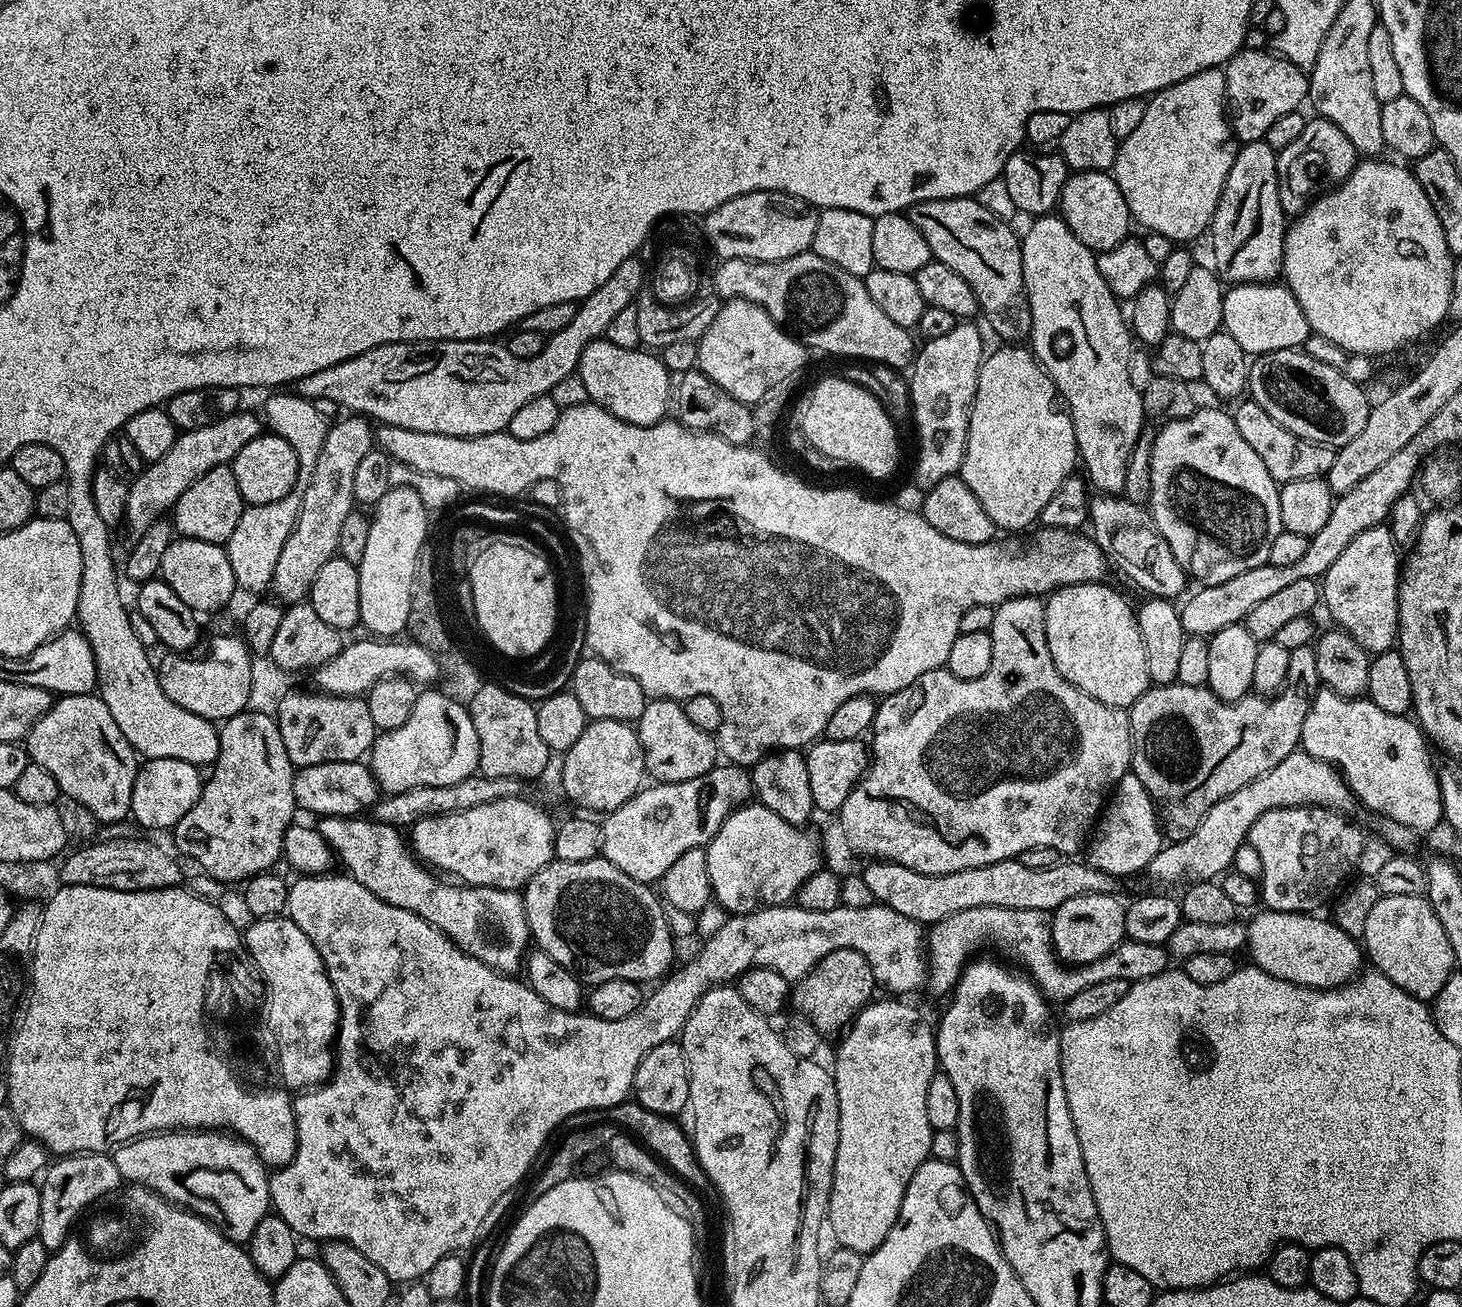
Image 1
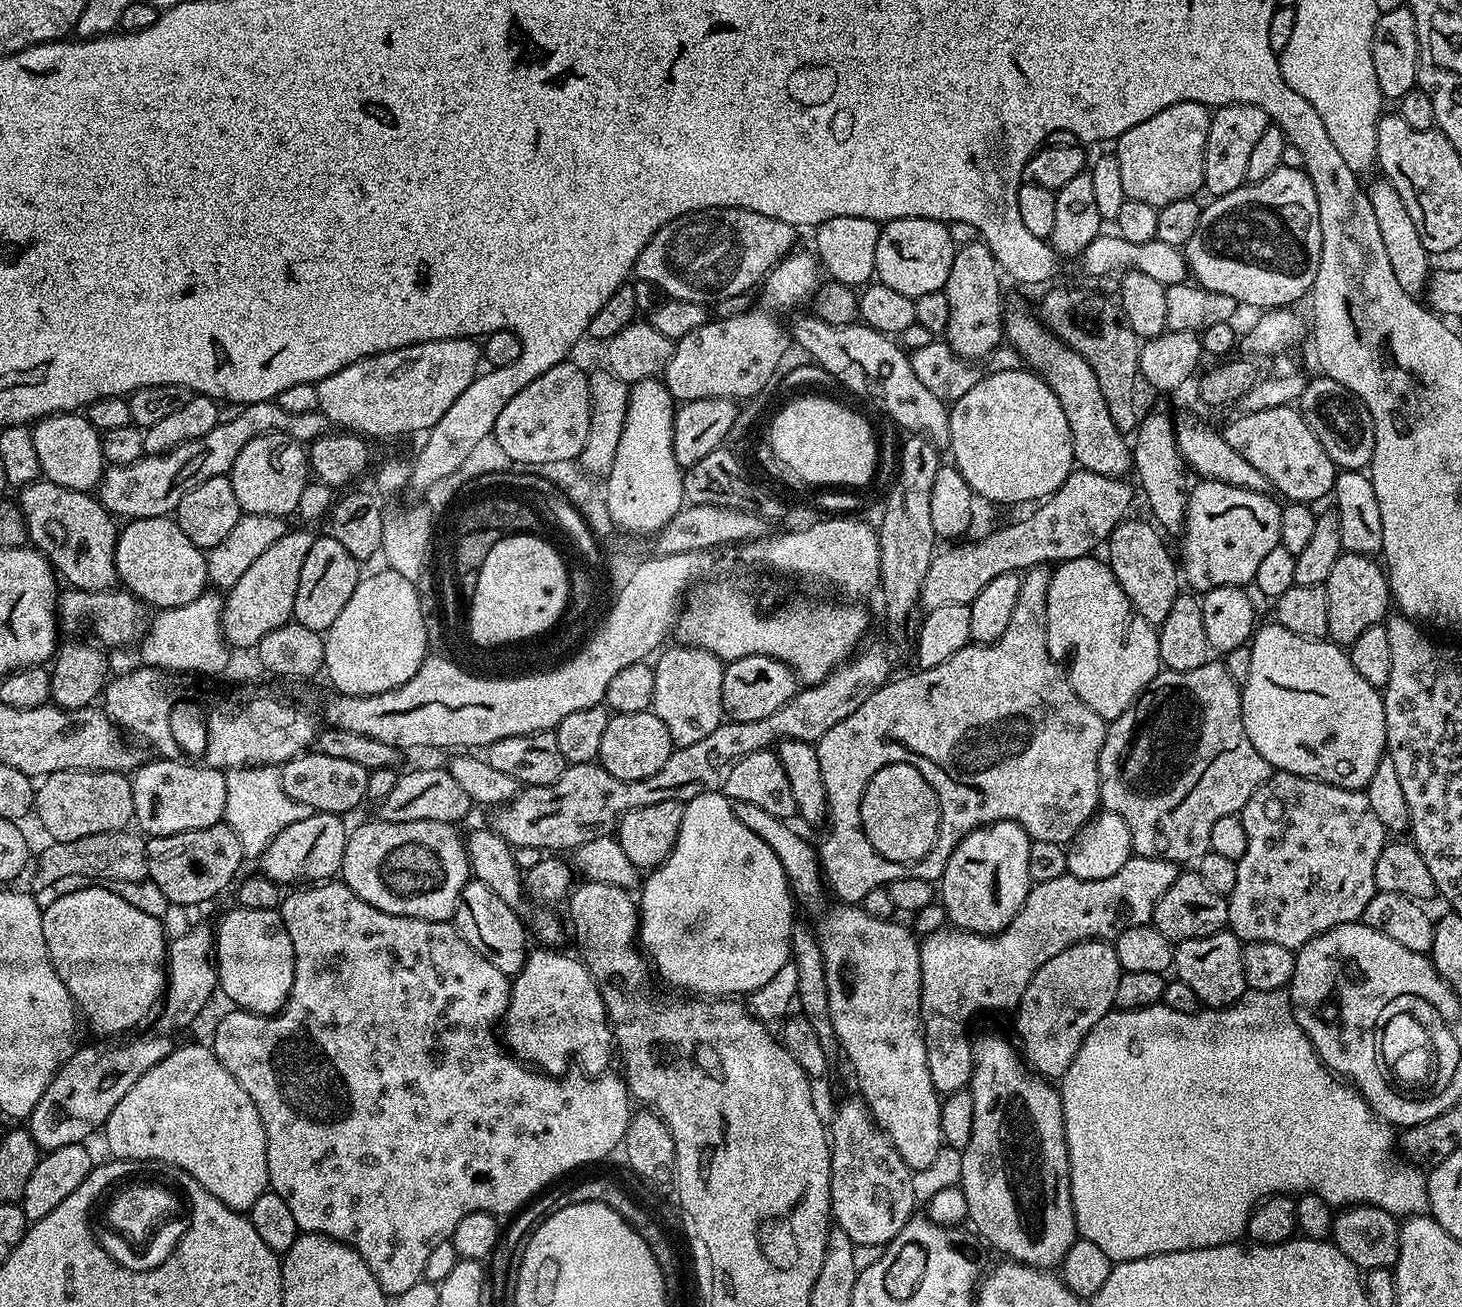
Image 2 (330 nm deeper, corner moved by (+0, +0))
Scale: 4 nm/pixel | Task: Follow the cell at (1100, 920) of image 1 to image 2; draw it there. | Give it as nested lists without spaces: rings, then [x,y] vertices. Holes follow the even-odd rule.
[[[1084,940],[1081,944],[1071,944],[1062,954],[1054,954],[1030,978],[1030,986],[1026,986],[1026,994],[1022,994],[1014,1015],[1016,1036],[1020,1039],[1018,1052],[1031,1071],[1049,1082],[1064,1077],[1086,1034],[1107,1012],[1113,1011],[1121,971],[1115,943]]]

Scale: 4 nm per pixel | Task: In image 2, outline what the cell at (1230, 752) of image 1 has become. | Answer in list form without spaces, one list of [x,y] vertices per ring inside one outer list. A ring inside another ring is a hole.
[[[1220,662],[1203,664],[1198,670],[1162,670],[1139,698],[1107,725],[1100,751],[1100,803],[1103,811],[1118,814],[1130,826],[1135,855],[1169,860],[1177,866],[1199,861],[1210,851],[1210,826],[1218,818],[1243,812],[1256,789],[1272,775],[1272,765],[1254,750],[1244,729],[1241,691]]]

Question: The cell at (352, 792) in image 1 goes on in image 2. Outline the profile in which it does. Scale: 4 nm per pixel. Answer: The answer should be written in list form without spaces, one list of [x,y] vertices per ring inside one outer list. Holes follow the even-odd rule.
[[[447,767],[416,768],[413,772],[397,775],[394,790],[378,802],[379,819],[386,822],[410,822],[411,820],[433,820],[459,825],[474,808],[470,794],[462,790],[458,778],[454,778]]]

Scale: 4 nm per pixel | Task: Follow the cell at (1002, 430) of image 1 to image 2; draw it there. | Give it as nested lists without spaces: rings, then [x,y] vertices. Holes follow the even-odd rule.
[[[1019,367],[1001,372],[989,371],[987,374],[981,375],[980,381],[974,386],[970,386],[970,390],[966,390],[966,394],[962,394],[962,398],[951,401],[948,416],[949,445],[950,451],[952,450],[951,463],[960,471],[962,478],[966,478],[966,482],[979,499],[981,496],[982,499],[993,500],[996,504],[1024,504],[1027,500],[1040,502],[1054,495],[1062,486],[1062,482],[1066,482],[1066,478],[1074,471],[1070,422],[1066,422],[1066,414],[1062,414],[1062,406],[1058,406],[1058,398],[1054,394],[1054,390],[1050,390],[1048,383],[1031,370]]]

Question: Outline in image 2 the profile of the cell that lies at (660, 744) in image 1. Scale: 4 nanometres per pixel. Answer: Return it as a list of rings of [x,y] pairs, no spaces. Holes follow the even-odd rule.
[[[665,647],[655,657],[651,711],[655,712],[658,718],[662,718],[662,726],[670,730],[673,745],[676,748],[685,748],[694,746],[694,742],[702,742],[706,734],[714,734],[714,730],[718,730],[718,726],[725,719],[722,678],[726,664],[713,652],[701,648],[675,647]]]

